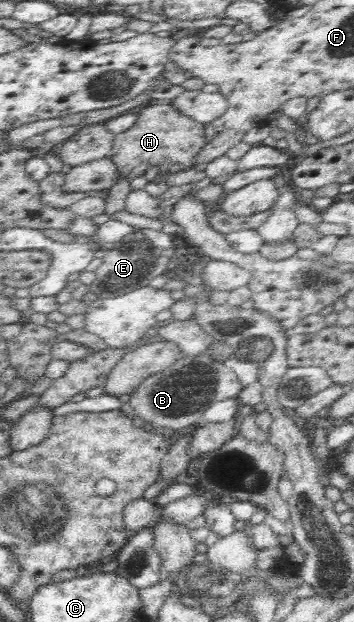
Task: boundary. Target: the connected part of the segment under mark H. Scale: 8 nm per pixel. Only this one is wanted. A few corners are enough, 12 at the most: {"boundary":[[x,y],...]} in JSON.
{"boundary":[[169,102],[145,105],[109,159],[131,181],[190,170],[205,125]]}

